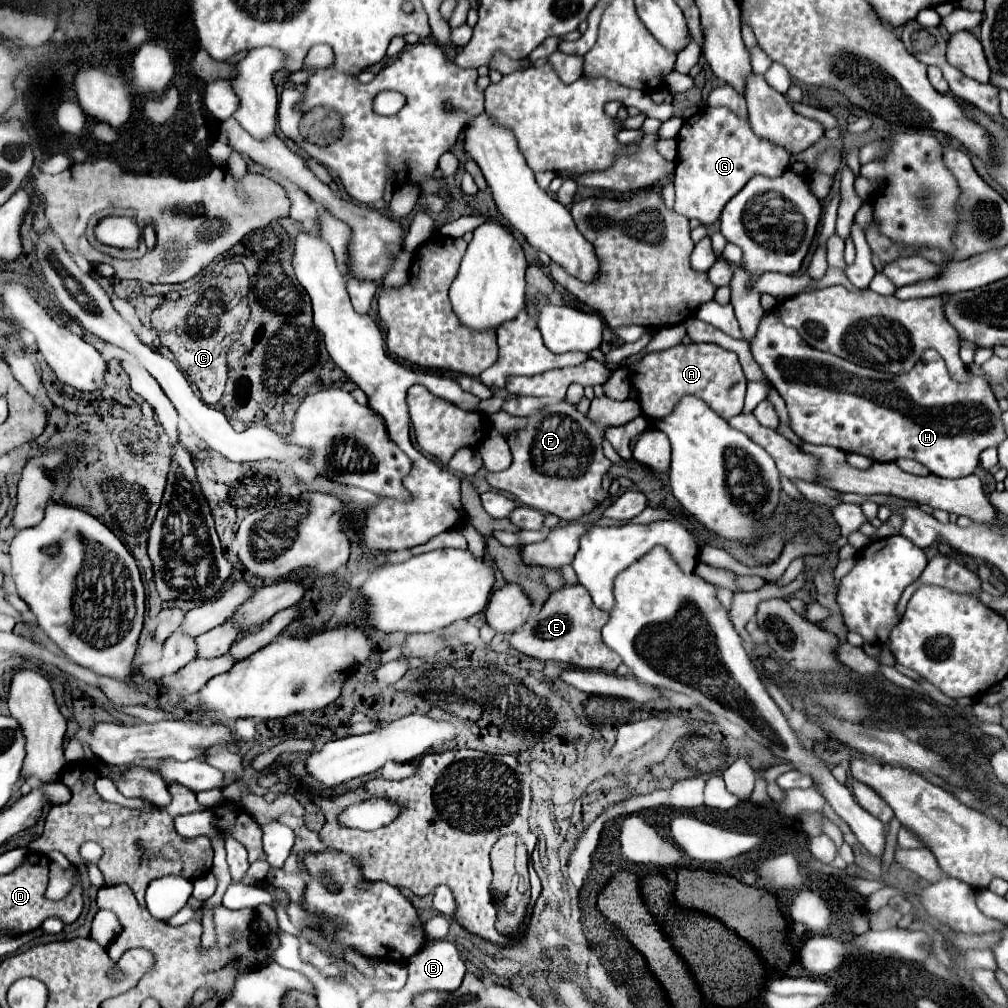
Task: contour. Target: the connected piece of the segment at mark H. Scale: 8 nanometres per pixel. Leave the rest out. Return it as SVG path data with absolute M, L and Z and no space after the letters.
M767 311L751 341L753 359L759 363L767 381L779 391L787 403L789 427L793 433L813 445L831 445L845 453L859 453L873 461L897 461L899 457L911 457L923 463L933 475L957 479L971 475L979 465L979 455L987 447L999 447L1005 441L1005 427L1001 421L999 403L989 389L989 383L967 369L969 381L959 383L949 375L945 361L937 351L927 349L907 373L883 373L877 369L853 365L831 353L809 347L797 331L785 327L775 311Z

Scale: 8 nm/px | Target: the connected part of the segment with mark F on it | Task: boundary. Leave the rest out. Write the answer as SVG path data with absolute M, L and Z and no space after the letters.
M606 396L595 397L587 413L579 413L567 401L559 401L553 409L543 407L527 417L523 429L507 435L513 463L505 471L487 473L487 483L515 495L527 507L553 513L563 521L577 521L609 499L609 493L601 487L601 477L611 467L601 449L605 429L625 425L639 413L635 399L616 401Z

